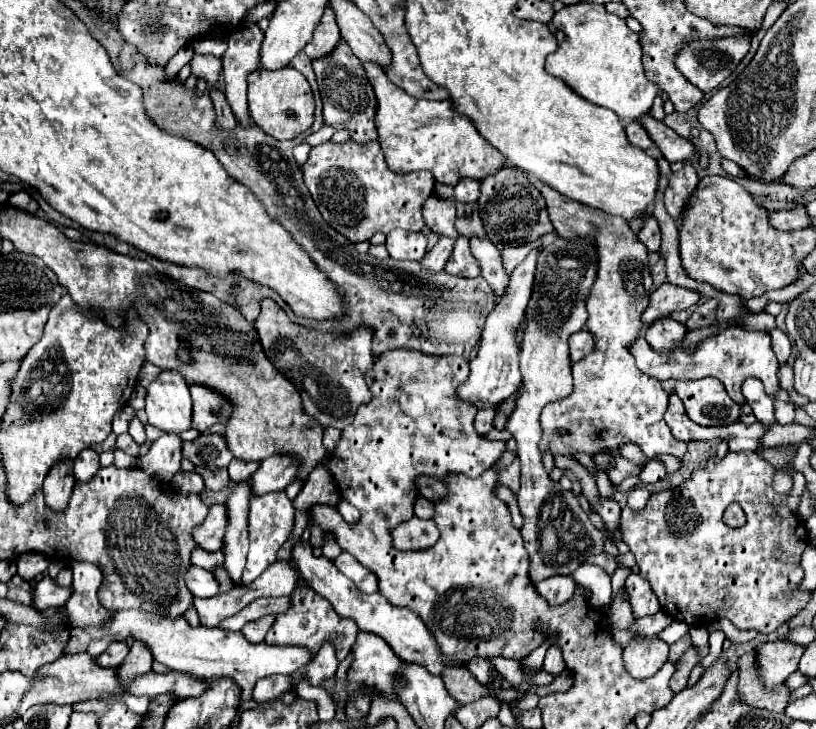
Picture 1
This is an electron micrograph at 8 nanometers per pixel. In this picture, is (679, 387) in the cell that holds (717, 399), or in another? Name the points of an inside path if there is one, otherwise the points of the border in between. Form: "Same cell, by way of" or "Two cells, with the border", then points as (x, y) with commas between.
Same cell, by way of (704, 385)

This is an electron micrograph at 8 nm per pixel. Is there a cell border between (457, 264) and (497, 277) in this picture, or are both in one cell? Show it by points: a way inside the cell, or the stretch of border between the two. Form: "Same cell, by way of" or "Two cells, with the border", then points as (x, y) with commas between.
Two cells, with the border (470, 239), (471, 252), (473, 253), (473, 256), (475, 256), (477, 262), (479, 263), (479, 266), (481, 267), (481, 275)

